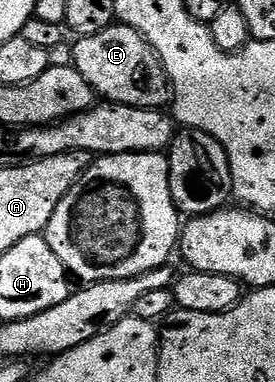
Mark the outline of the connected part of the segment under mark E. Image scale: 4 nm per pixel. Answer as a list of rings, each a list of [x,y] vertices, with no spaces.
[[[115,23],[111,27],[99,31],[99,35],[78,37],[72,43],[74,45],[71,64],[79,71],[79,75],[83,75],[83,79],[87,79],[87,83],[93,88],[93,92],[98,98],[144,109],[161,109],[170,104],[169,76],[165,73],[159,55],[149,46],[147,39],[143,39],[143,35],[139,35],[139,31],[135,31],[130,25]]]

